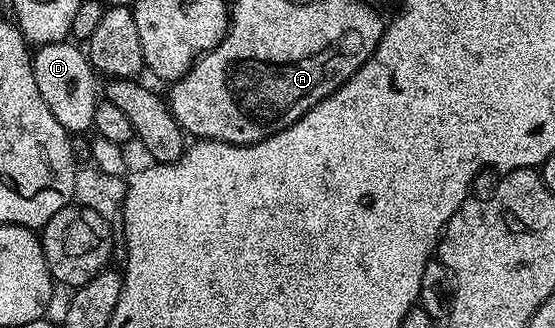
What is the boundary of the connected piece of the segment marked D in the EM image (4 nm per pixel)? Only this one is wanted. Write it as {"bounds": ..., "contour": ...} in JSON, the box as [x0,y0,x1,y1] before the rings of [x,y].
{"bounds":[31,41,98,134],"contour":[[[70,41],[39,46],[31,63],[33,76],[44,103],[51,110],[62,128],[69,134],[87,134],[94,124],[95,109],[98,104],[96,97],[96,73],[90,64],[87,54],[82,52]]]}

